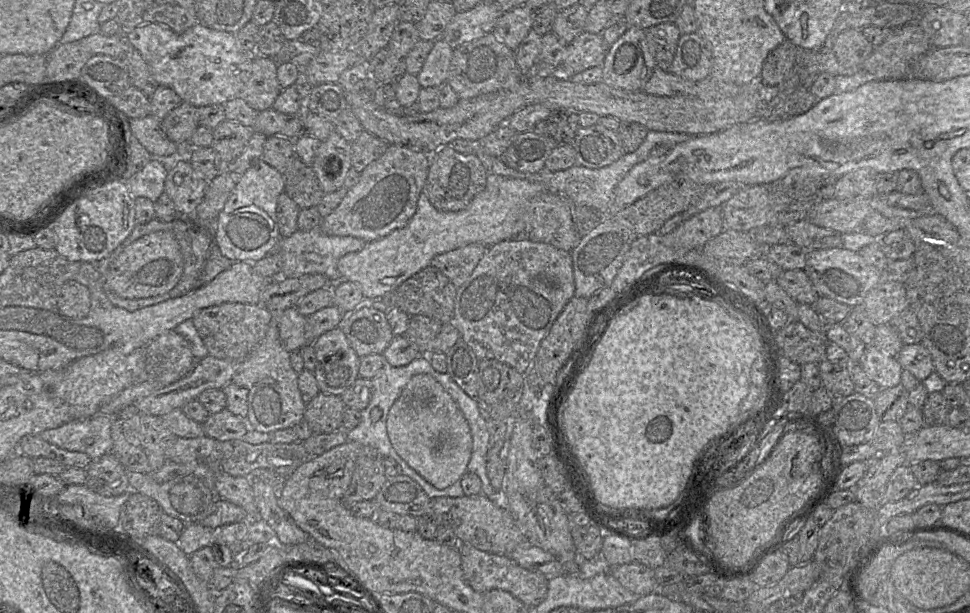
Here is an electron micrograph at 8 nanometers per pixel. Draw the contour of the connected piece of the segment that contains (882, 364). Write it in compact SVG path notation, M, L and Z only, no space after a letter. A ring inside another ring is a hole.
M866 344L860 359L864 372L880 388L889 388L901 383L902 367L897 357L890 356L873 344Z

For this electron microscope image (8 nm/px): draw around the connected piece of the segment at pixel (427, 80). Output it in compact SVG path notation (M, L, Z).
M442 38L433 42L432 50L417 75L422 88L441 87L446 83L453 53L454 49Z

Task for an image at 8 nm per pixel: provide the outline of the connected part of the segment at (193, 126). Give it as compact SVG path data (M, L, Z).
M182 102L161 120L161 129L166 137L178 144L187 146L199 126L198 109L189 103Z

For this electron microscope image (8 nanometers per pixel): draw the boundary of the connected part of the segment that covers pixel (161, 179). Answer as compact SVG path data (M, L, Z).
M157 159L150 160L140 171L125 181L134 199L145 197L156 202L164 193L168 170Z

